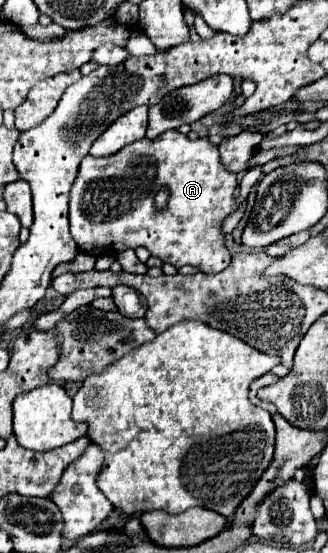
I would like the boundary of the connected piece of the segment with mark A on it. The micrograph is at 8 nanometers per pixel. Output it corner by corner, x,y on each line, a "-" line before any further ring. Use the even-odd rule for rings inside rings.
167,130
163,132
163,138
155,140
143,138
135,144
129,144
115,156
83,158
77,180
71,188
69,202
71,236
77,242
79,250
87,254
119,254
129,248
145,246
153,256
177,268
191,264
199,266
205,274
215,274
225,270
231,260
231,254
225,248
225,240
221,234
221,222
239,208
235,204
235,188
237,176
231,172
223,172
219,164
219,152
207,138
189,140
177,130
-
161,188
169,190
169,200
165,208
155,208
153,198

